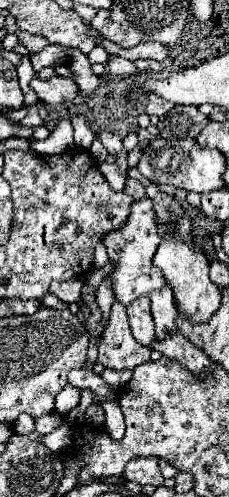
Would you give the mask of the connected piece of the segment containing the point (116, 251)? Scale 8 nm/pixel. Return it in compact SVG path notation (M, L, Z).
M145 196L137 202L133 202L131 218L127 220L127 224L123 228L107 234L105 240L103 240L109 260L115 262L115 270L111 272L115 300L129 306L135 298L139 298L143 294L151 294L151 292L167 286L167 280L163 278L161 270L157 266L153 266L153 262L151 262L159 242L161 242L161 238L157 234L157 218L155 218L153 202Z

